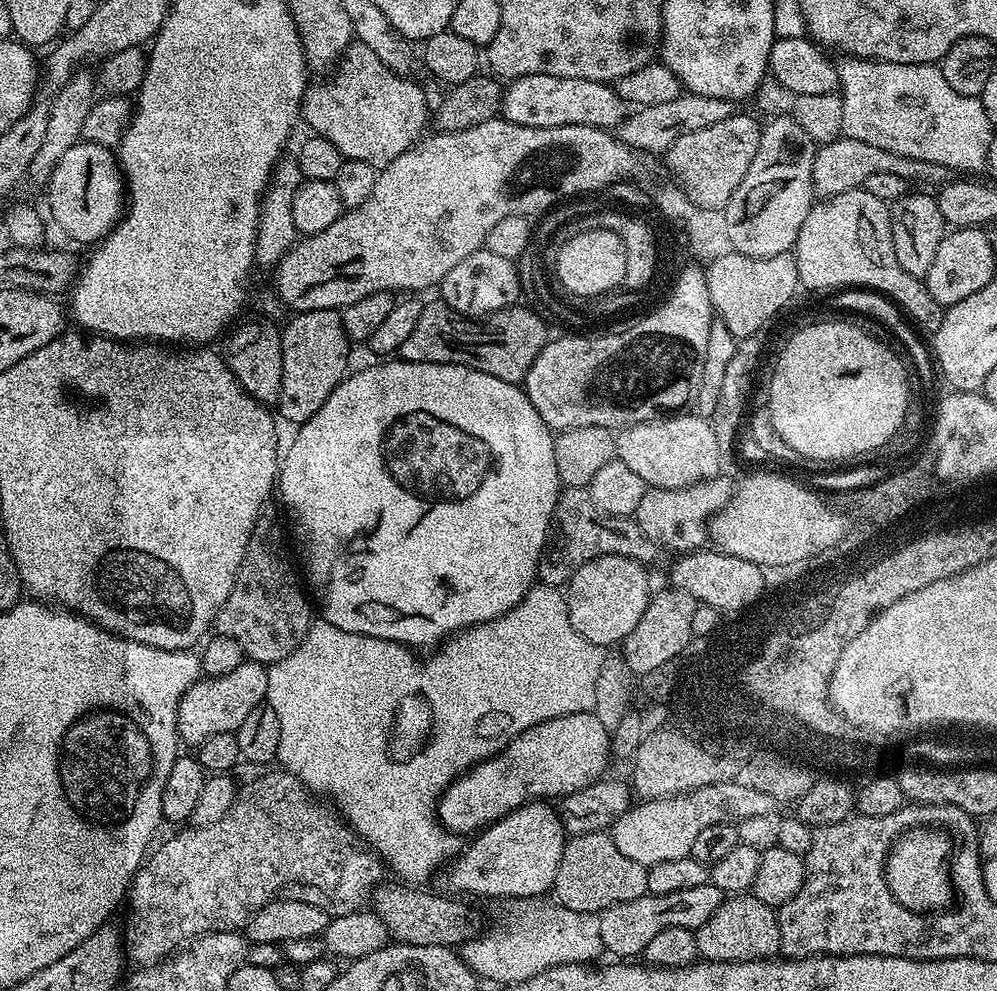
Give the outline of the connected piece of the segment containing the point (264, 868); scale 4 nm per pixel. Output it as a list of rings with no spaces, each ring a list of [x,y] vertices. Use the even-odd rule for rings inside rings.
[[[269,770],[265,776],[257,776],[249,781],[245,788],[243,785],[237,791],[232,809],[220,821],[214,822],[214,826],[181,827],[177,836],[170,837],[165,844],[157,843],[151,849],[150,855],[128,885],[126,893],[126,904],[132,907],[132,917],[129,918],[128,925],[122,928],[122,944],[128,960],[133,957],[138,960],[156,960],[161,953],[168,952],[174,942],[184,940],[193,933],[235,932],[243,929],[245,925],[242,922],[242,912],[246,912],[246,906],[252,904],[256,908],[258,898],[264,898],[274,890],[274,886],[282,886],[282,882],[306,880],[304,902],[310,902],[310,906],[318,906],[318,910],[326,910],[332,918],[359,912],[369,903],[372,893],[385,879],[386,868],[380,857],[343,819],[334,814],[323,799],[309,792],[294,774],[283,770]]]

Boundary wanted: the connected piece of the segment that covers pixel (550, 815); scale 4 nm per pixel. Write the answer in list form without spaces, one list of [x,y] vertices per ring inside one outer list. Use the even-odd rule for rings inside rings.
[[[533,798],[521,808],[514,808],[500,820],[494,820],[479,834],[473,835],[468,845],[447,865],[448,884],[456,894],[469,892],[472,896],[501,896],[505,902],[540,898],[551,889],[558,862],[562,862],[562,850],[566,843],[566,833],[560,815],[551,803]]]

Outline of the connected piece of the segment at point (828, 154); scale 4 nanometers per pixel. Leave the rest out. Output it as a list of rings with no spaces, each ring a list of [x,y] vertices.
[[[841,135],[839,140],[831,140],[830,143],[819,145],[815,149],[813,158],[813,190],[817,197],[827,198],[838,194],[846,194],[851,188],[858,188],[864,185],[866,178],[870,178],[870,174],[898,174],[909,182],[921,180],[924,184],[936,184],[935,186],[943,186],[950,179],[950,170],[946,166],[938,166],[934,162],[922,162],[914,158],[890,154],[888,150],[878,150],[876,146],[870,146],[868,142],[858,142],[846,135]]]

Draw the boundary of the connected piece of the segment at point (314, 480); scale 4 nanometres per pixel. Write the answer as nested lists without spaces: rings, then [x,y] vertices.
[[[399,358],[376,363],[380,364],[374,365],[373,368],[364,368],[361,372],[354,373],[355,371],[353,371],[351,374],[345,375],[340,385],[326,398],[326,402],[322,402],[322,410],[318,410],[318,414],[314,414],[314,418],[310,418],[305,424],[299,425],[295,429],[296,437],[293,438],[288,453],[283,453],[282,463],[278,469],[278,494],[280,492],[285,506],[296,515],[296,520],[300,523],[301,530],[304,531],[300,536],[300,556],[304,559],[304,572],[308,575],[309,585],[307,584],[307,587],[310,592],[310,587],[312,587],[311,595],[314,600],[314,595],[316,595],[315,603],[318,605],[318,612],[322,619],[338,626],[338,630],[374,638],[386,638],[413,650],[428,647],[431,649],[447,640],[448,637],[454,636],[466,628],[473,628],[475,624],[485,624],[490,620],[497,620],[502,614],[509,612],[528,593],[529,588],[533,587],[534,581],[537,579],[536,568],[540,564],[540,557],[544,555],[546,545],[550,540],[552,515],[556,513],[556,503],[562,491],[562,485],[558,478],[558,466],[554,466],[554,432],[545,424],[543,418],[538,414],[538,410],[534,410],[528,393],[524,391],[523,387],[510,382],[502,382],[502,378],[474,372],[471,368],[463,368],[461,364],[415,364]]]

